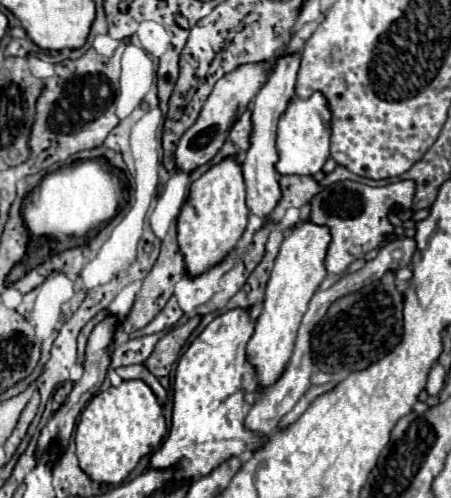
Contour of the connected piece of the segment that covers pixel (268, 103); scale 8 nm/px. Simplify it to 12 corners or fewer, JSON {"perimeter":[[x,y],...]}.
{"perimeter":[[300,52],[278,56],[254,98],[242,162],[246,204],[268,218],[280,198],[274,126],[294,96]]}

